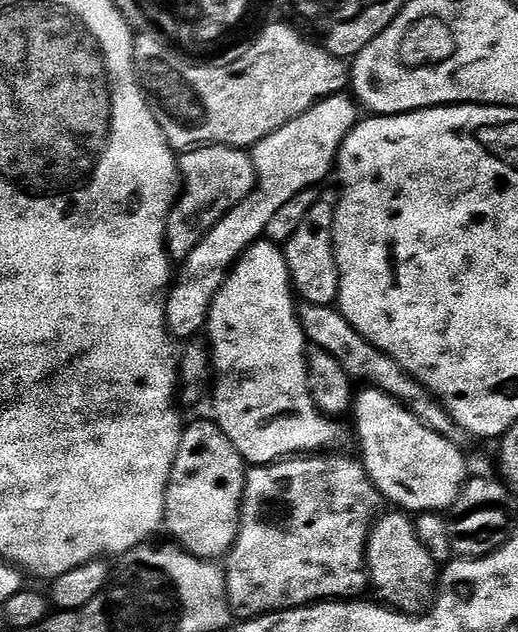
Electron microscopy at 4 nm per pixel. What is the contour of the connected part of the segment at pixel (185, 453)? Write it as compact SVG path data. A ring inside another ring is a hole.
M196 420L183 429L168 479L163 527L190 554L216 562L232 551L240 533L246 461L219 424L208 420Z

